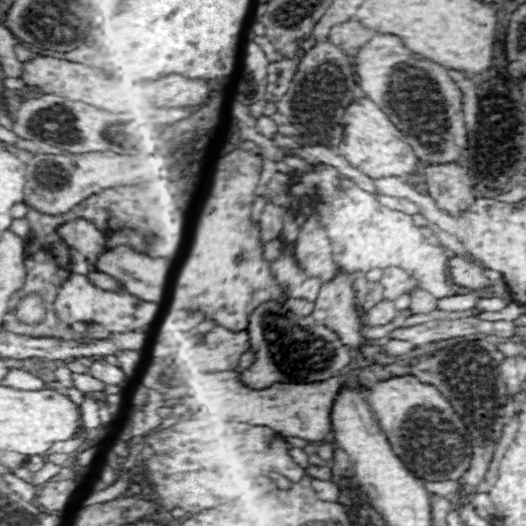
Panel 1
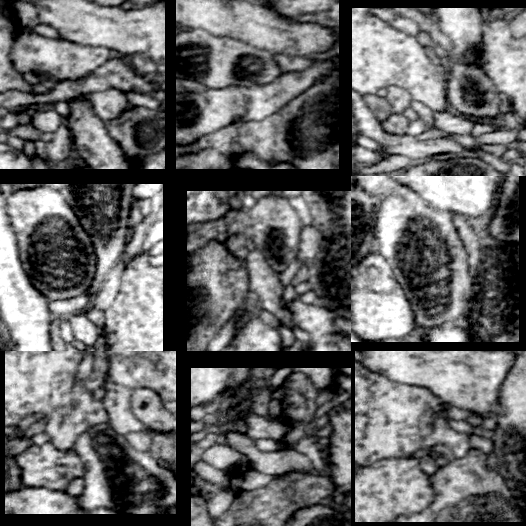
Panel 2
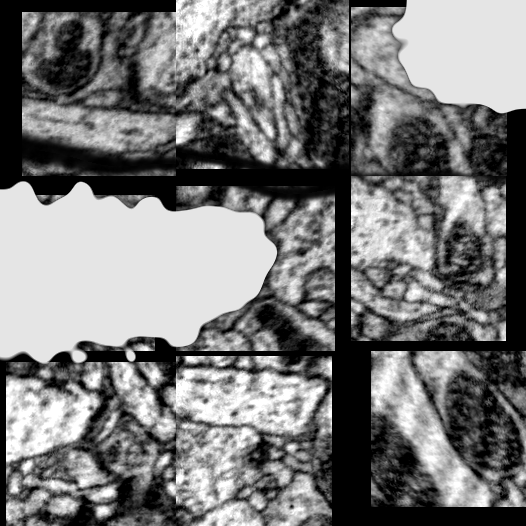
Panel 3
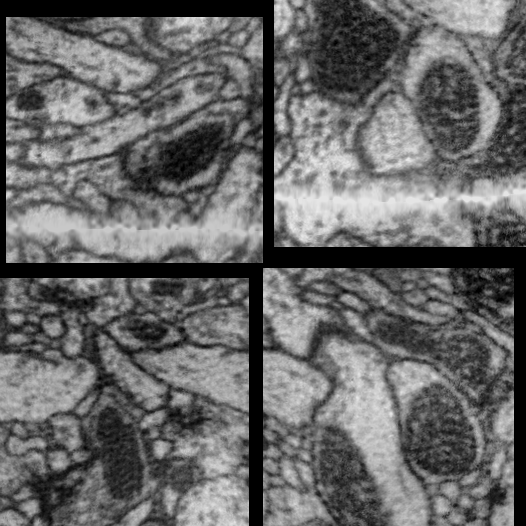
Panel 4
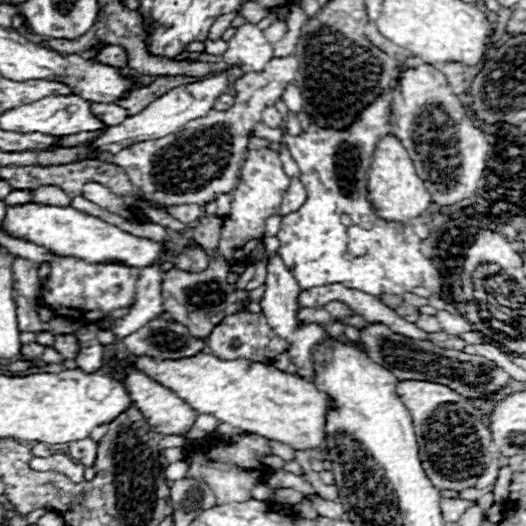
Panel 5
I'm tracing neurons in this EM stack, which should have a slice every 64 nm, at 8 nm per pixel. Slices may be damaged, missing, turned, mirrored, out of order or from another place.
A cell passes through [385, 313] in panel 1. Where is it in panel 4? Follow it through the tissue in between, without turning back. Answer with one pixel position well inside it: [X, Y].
[417, 298]

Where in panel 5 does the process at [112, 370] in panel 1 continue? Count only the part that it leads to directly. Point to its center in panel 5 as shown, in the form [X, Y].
[67, 345]

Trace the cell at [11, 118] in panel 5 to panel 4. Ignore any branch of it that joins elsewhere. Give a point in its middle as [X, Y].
[60, 100]

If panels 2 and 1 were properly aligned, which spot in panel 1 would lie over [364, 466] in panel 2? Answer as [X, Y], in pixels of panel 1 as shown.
[207, 508]

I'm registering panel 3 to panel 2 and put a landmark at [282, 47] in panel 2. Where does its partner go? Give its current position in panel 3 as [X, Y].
[138, 144]

